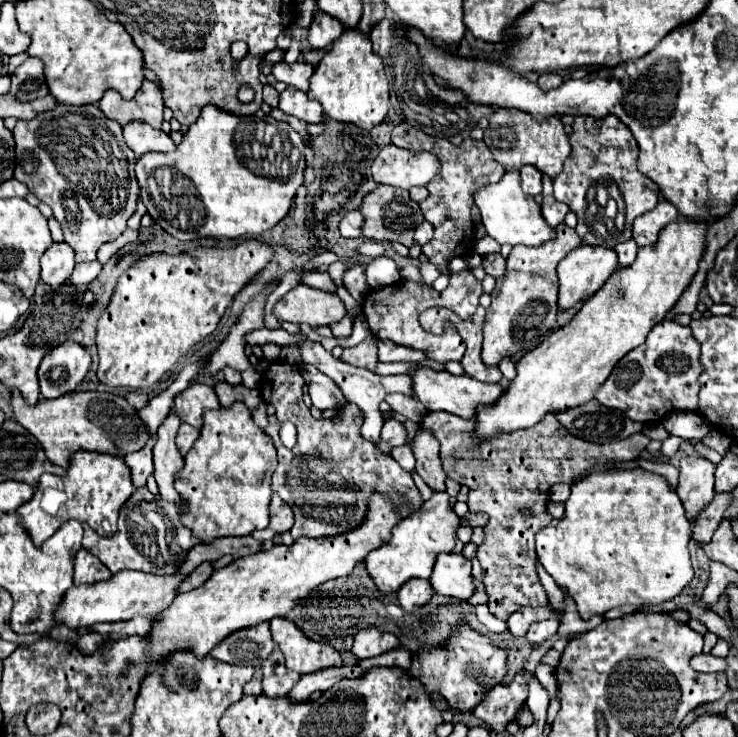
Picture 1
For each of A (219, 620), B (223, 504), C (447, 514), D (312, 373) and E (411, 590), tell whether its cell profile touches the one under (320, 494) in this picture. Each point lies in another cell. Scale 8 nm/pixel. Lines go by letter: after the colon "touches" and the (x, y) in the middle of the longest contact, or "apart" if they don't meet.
A: touches (362, 522)
B: touches (270, 439)
C: touches (414, 512)
D: touches (300, 370)
E: apart

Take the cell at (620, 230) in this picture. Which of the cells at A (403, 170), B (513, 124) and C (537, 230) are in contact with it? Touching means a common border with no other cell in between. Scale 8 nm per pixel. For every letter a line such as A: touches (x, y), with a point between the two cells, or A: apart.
A: apart
B: touches (566, 158)
C: apart

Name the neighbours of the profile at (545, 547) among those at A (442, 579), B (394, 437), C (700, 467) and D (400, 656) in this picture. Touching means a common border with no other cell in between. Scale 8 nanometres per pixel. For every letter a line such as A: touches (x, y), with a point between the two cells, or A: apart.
A: apart
B: apart
C: touches (683, 507)
D: apart

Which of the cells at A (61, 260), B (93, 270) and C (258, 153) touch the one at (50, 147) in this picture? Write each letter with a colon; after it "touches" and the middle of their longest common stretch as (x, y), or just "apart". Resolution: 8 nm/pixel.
A: touches (72, 249)
B: touches (85, 261)
C: touches (137, 179)

